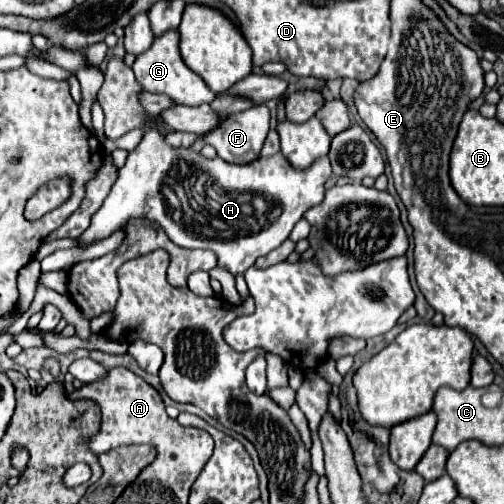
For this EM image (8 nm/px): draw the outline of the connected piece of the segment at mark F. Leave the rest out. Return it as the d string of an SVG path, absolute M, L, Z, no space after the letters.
M256 104L244 112L226 116L210 134L198 136L204 144L216 148L218 156L232 164L248 164L258 156L270 130L270 110Z

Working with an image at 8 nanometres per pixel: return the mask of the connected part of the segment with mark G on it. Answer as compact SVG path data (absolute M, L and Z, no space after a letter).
M170 30L170 32L162 34L162 38L156 38L154 44L150 46L150 50L146 50L142 56L136 58L132 70L134 70L136 78L138 78L138 84L146 92L166 94L168 98L174 98L174 104L200 106L204 102L212 102L216 98L216 94L210 92L210 88L206 86L206 82L184 64L184 60L180 58L178 40L180 40L178 30Z

